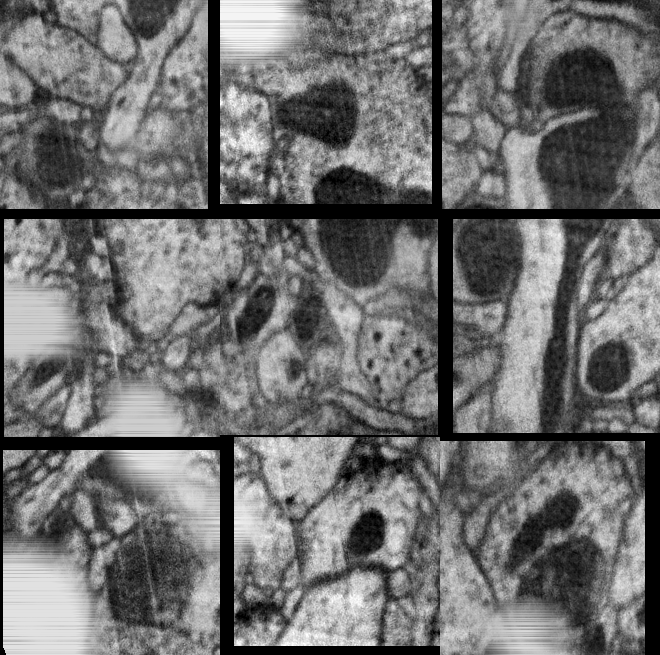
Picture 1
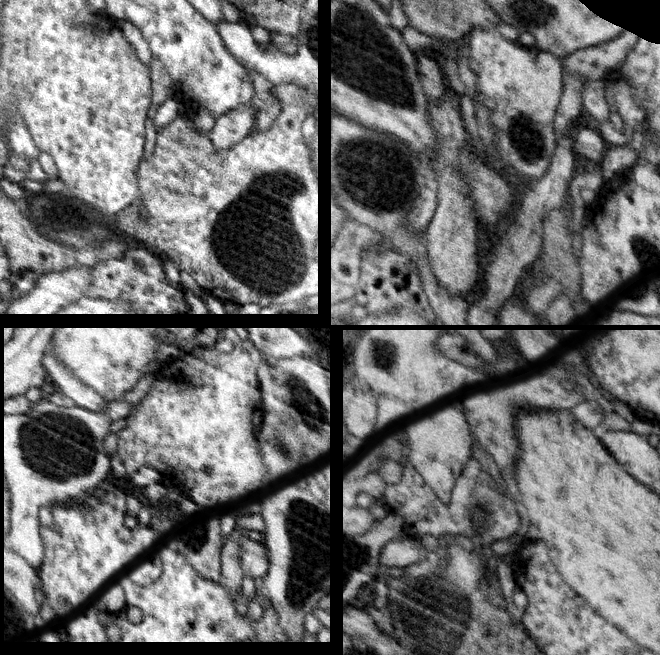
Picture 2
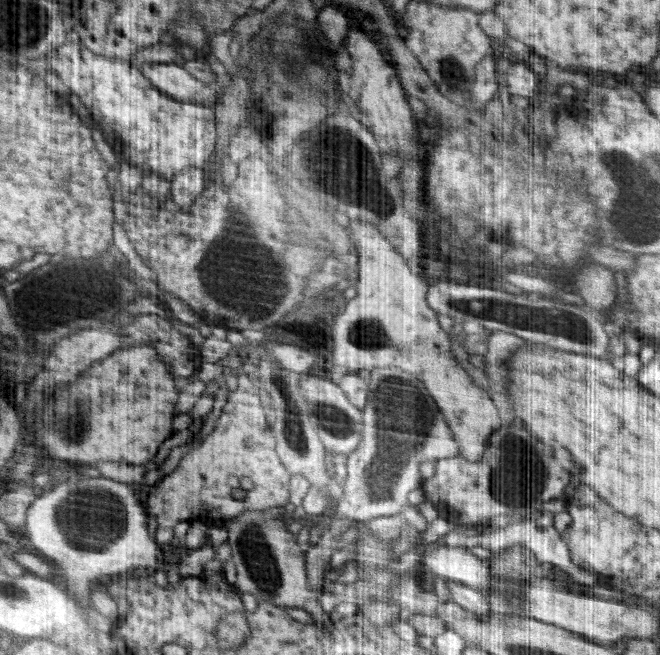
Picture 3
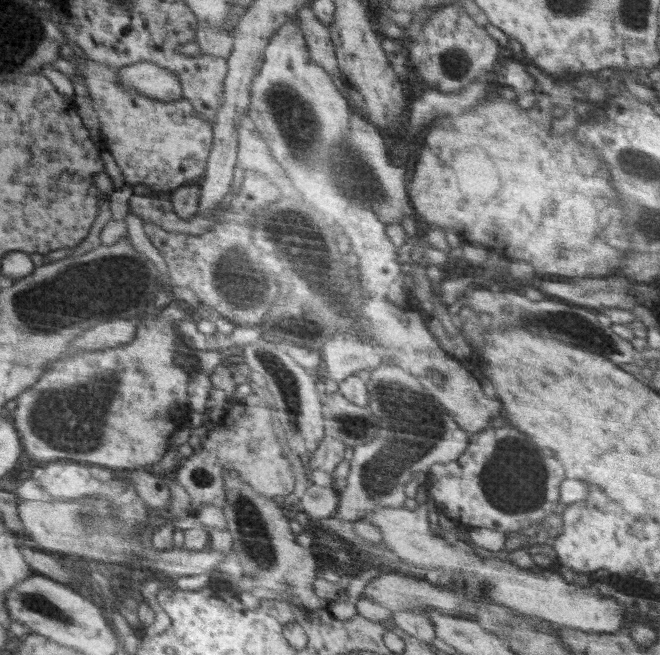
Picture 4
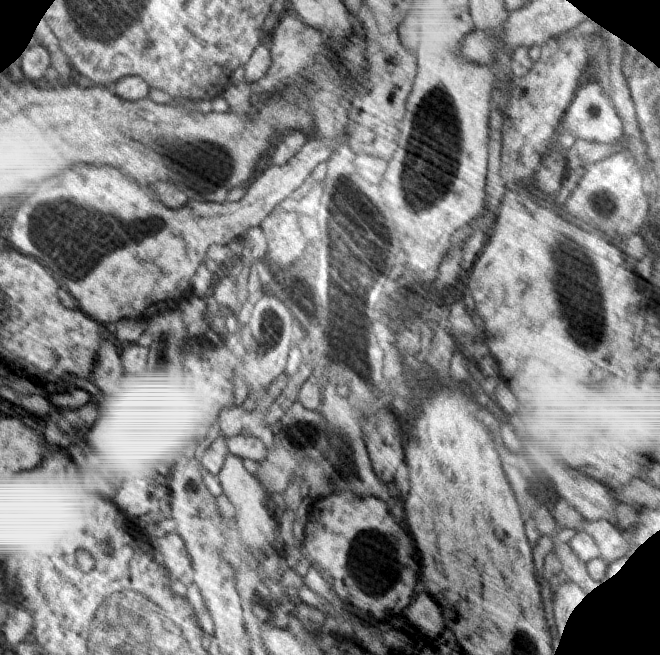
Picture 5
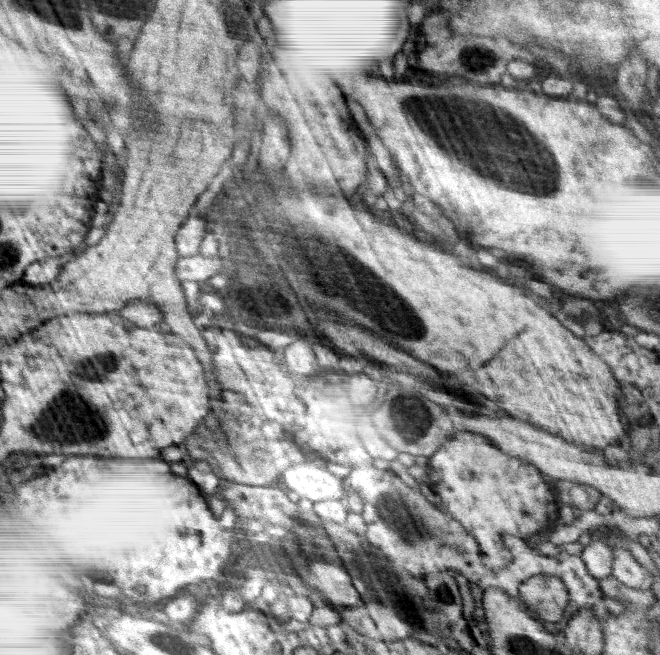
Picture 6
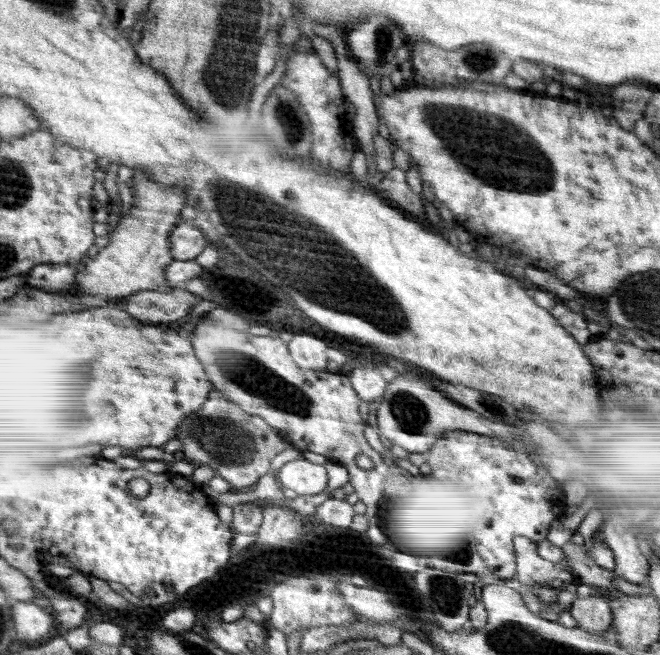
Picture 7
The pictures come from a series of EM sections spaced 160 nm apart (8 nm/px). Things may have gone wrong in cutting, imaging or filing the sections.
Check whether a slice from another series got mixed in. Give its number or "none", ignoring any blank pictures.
none

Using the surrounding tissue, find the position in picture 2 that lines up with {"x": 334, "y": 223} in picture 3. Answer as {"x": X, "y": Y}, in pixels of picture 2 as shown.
{"x": 366, "y": 232}

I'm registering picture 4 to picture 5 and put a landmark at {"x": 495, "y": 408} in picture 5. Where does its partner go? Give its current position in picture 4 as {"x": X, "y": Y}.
{"x": 509, "y": 286}

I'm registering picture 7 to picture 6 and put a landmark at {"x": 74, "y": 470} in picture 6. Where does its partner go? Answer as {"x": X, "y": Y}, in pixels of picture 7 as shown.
{"x": 74, "y": 470}

